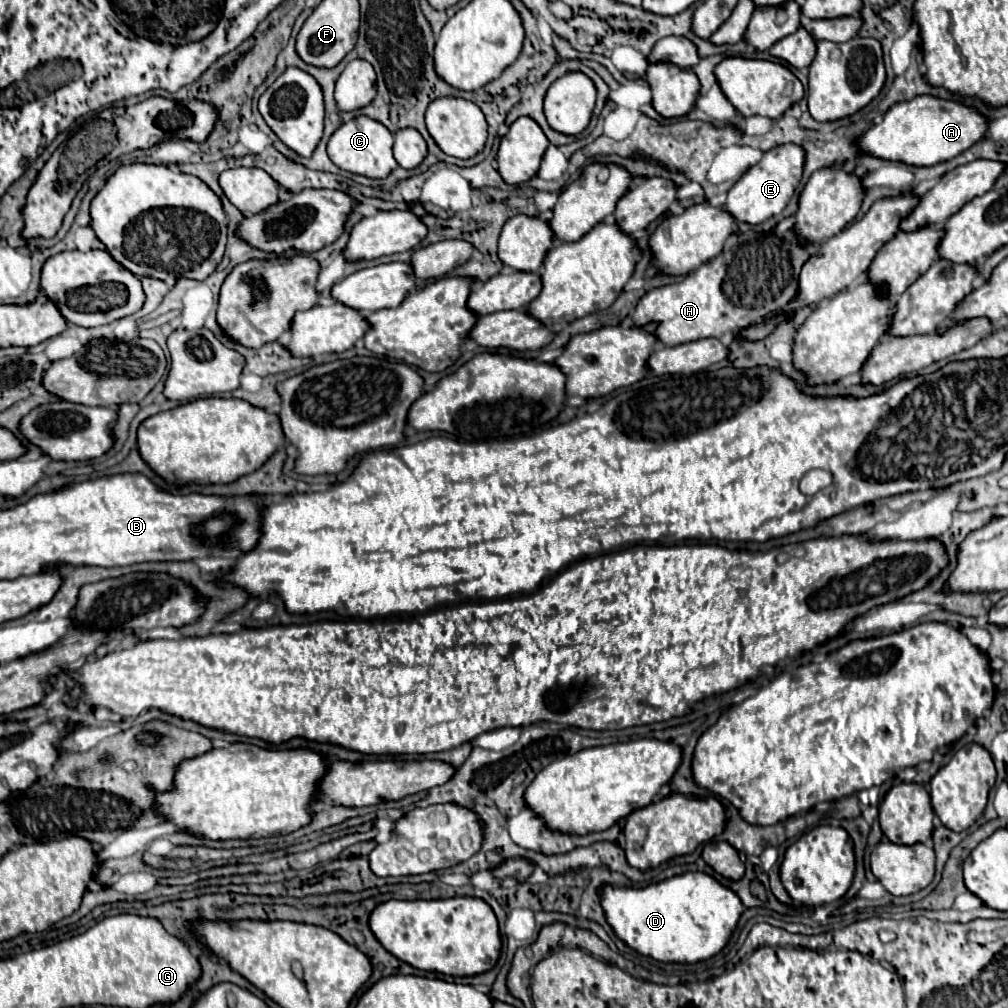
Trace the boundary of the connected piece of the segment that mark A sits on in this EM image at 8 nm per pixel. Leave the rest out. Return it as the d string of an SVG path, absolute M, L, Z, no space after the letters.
M921 95L913 101L901 101L893 105L879 125L873 125L861 139L859 147L875 157L889 161L903 161L915 167L929 167L941 161L949 161L971 145L981 141L989 129L989 119L975 107L969 107L955 99L941 99L933 95Z

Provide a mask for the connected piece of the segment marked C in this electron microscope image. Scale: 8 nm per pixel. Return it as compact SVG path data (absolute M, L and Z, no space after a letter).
M359 115L347 123L343 123L329 139L327 143L327 153L335 165L341 169L367 175L367 177L387 177L391 169L397 167L397 161L393 157L393 135L391 131L381 125L379 121L373 121L371 117Z

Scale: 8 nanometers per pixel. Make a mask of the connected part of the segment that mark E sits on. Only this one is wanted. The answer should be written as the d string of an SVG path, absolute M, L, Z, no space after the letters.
M787 143L787 145L769 149L763 155L763 159L757 165L753 165L753 169L749 169L729 189L723 209L729 211L737 221L745 221L745 223L753 223L753 225L761 223L773 215L779 215L785 209L785 205L789 205L795 189L799 187L803 167L805 167L805 149L801 149L801 145Z

